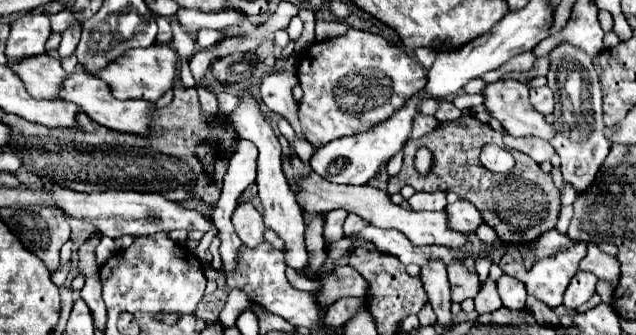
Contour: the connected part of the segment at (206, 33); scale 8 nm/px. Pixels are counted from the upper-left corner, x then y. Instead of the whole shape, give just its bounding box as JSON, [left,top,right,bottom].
[197,28,225,48]

